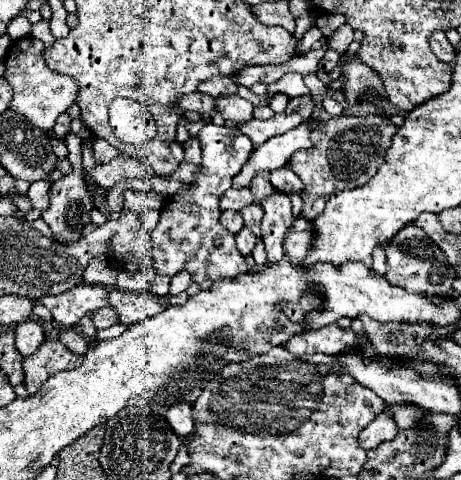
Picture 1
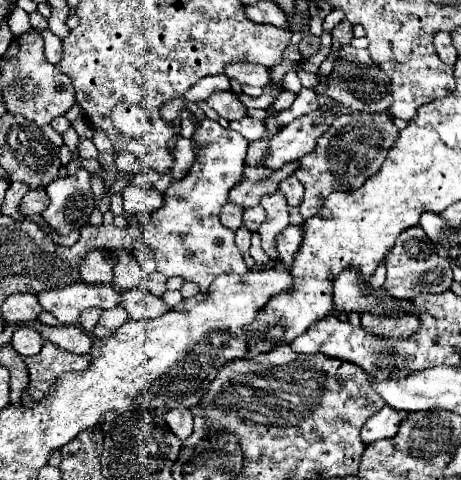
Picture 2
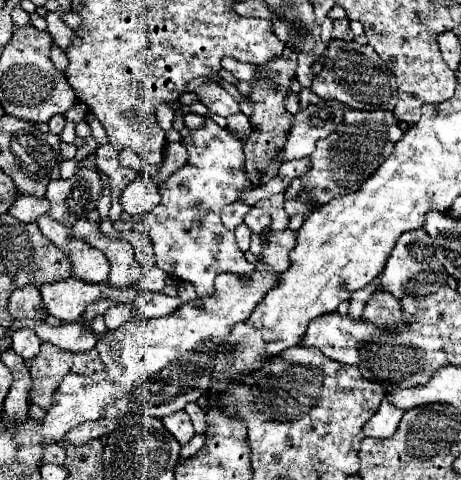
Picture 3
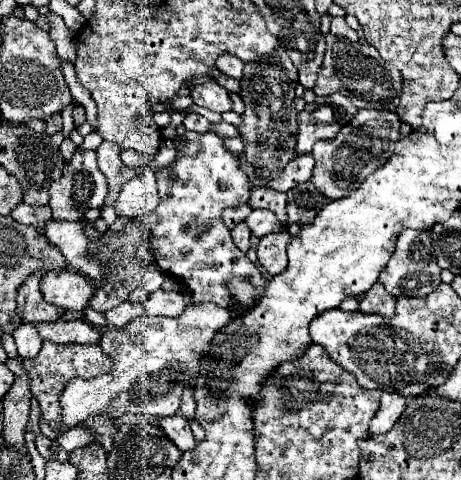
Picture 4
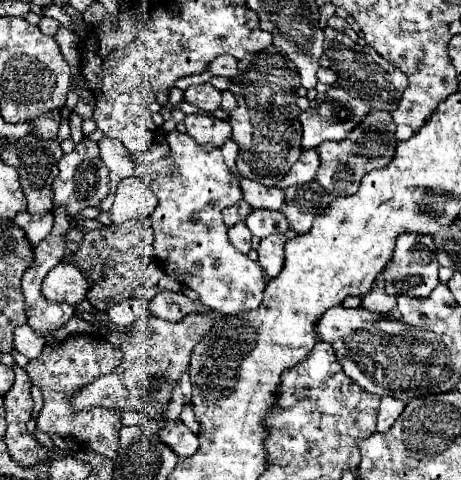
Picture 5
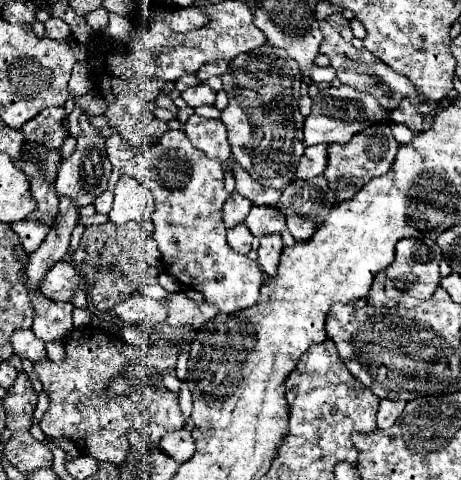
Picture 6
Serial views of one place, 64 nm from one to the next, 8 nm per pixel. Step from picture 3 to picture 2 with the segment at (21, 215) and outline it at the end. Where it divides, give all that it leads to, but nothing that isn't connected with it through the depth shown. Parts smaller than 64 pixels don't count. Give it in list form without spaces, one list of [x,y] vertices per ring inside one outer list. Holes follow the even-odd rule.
[[[44,188],[28,190],[26,196],[20,202],[20,212],[22,214],[40,214],[46,208],[48,208],[48,194],[46,194]]]

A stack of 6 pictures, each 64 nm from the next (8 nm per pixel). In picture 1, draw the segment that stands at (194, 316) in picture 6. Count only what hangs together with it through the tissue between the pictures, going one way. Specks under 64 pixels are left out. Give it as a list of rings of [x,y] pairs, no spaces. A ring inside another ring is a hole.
[[[110,290],[108,304],[118,314],[118,320],[124,324],[134,324],[146,320],[162,310],[162,304],[152,300],[150,294],[140,292],[124,292],[124,290]]]

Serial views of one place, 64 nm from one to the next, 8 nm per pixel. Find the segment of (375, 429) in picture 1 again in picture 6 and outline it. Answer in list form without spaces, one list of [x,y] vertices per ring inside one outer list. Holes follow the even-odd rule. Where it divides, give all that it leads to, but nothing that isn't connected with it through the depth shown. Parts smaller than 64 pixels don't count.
[[[382,400],[378,410],[378,428],[390,428],[400,412],[404,410],[404,400]]]

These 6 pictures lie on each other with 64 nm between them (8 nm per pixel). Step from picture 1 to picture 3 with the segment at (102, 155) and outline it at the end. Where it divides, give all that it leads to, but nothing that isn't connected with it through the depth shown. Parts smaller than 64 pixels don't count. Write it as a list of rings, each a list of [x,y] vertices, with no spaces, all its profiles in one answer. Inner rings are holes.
[[[88,114],[88,116],[86,116],[86,120],[88,120],[90,128],[92,128],[92,136],[94,136],[94,140],[98,142],[98,146],[108,144],[108,136],[106,136],[106,132],[104,132],[102,124],[100,124],[100,122],[94,118],[94,114]]]

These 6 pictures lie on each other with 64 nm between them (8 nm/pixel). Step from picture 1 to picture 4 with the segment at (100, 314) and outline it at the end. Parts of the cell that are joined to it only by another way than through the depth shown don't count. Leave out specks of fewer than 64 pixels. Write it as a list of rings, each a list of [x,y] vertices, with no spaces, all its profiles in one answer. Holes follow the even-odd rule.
[[[122,302],[120,306],[106,312],[106,322],[112,328],[122,328],[126,322],[144,316],[144,306],[140,302]]]

